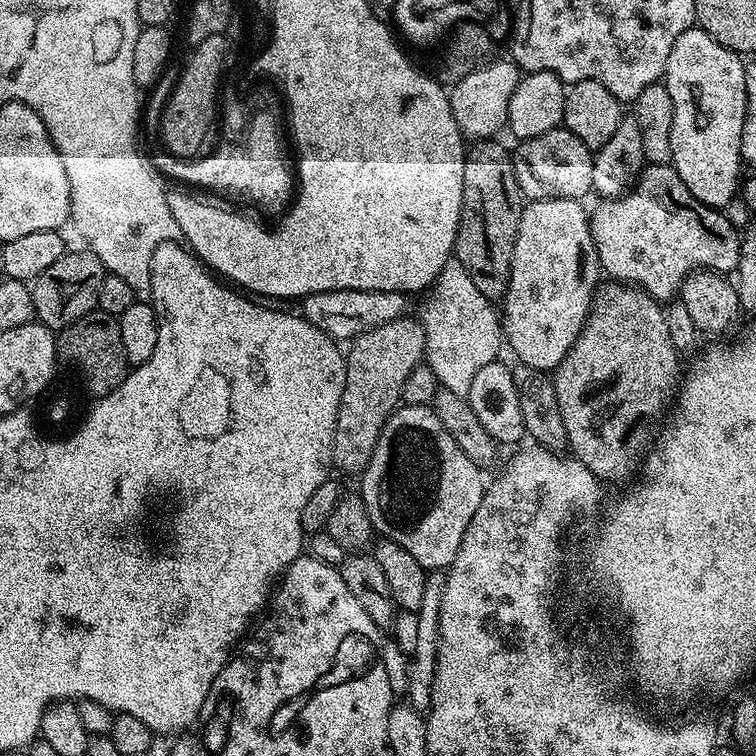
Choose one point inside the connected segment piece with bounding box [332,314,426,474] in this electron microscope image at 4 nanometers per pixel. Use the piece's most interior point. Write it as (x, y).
(377, 366)

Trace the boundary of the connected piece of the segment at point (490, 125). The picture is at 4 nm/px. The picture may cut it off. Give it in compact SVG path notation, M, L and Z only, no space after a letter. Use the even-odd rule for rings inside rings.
M511 58L502 60L476 68L470 74L466 74L466 78L451 85L448 101L460 131L469 141L491 140L498 134L495 132L505 131L508 123L510 94L514 94L518 86L522 69Z

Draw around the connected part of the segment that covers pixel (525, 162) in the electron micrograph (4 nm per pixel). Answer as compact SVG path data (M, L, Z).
M561 126L546 134L538 134L538 138L521 140L515 146L516 150L514 148L511 153L514 176L525 201L554 198L583 201L584 195L592 192L593 149L588 148L586 142L582 142L582 138L570 129Z

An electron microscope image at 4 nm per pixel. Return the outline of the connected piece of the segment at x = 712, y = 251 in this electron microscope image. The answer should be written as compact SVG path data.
M648 164L644 171L640 174L640 179L636 181L634 187L625 192L623 196L615 198L604 198L599 201L600 205L590 212L588 228L592 231L592 241L596 247L596 253L600 259L600 267L605 277L611 278L613 281L622 284L635 284L638 288L643 288L649 292L655 300L668 302L679 293L682 282L691 272L697 270L707 270L709 272L718 272L721 274L735 273L738 266L738 258L740 257L740 237L741 233L735 228L730 221L724 217L723 211L706 206L702 202L698 202L698 198L694 198L694 194L690 194L690 190L686 190L686 182L682 182L682 178L678 178L676 169L671 164Z

